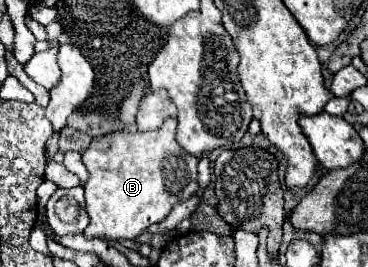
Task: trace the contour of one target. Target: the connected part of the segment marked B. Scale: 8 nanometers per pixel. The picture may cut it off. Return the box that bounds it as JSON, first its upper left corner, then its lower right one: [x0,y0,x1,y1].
[83,118,199,240]

